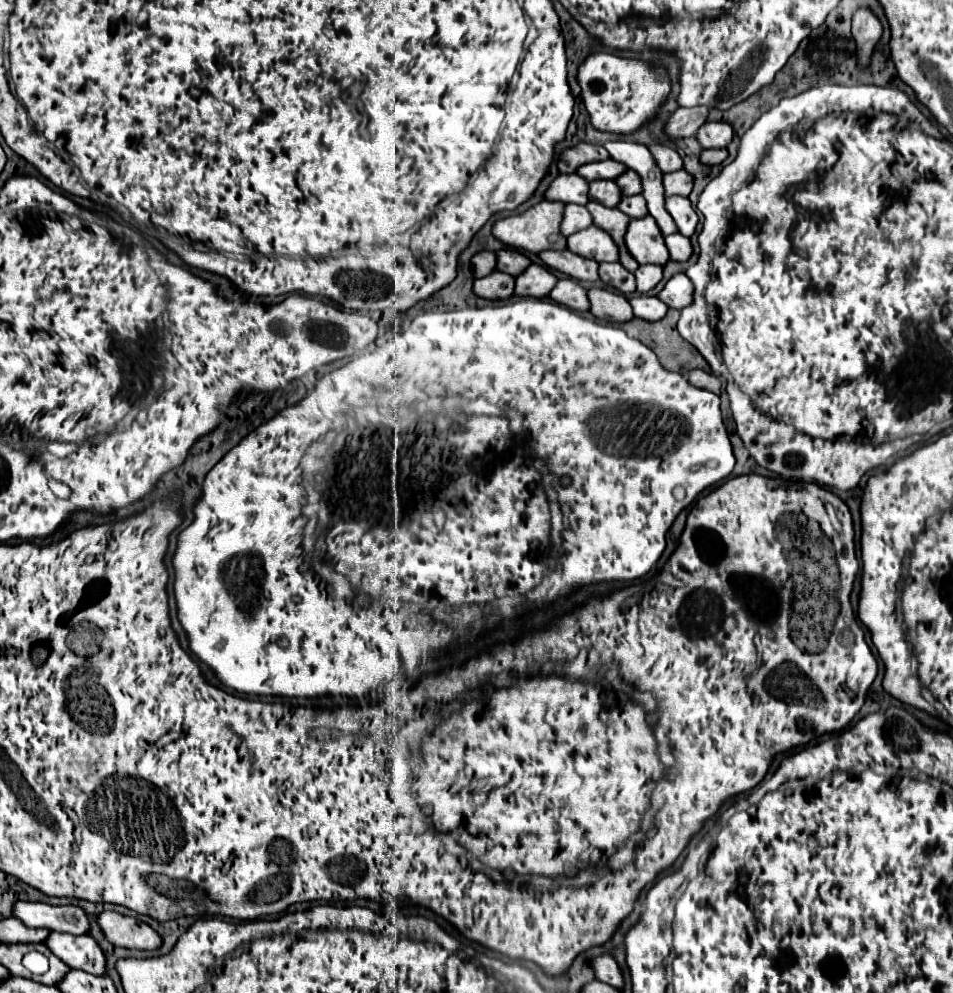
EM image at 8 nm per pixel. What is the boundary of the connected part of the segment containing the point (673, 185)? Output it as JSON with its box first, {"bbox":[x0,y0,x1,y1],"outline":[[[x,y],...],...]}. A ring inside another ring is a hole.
{"bbox":[664,169,694,197],"outline":[[[684,169],[664,173],[666,195],[684,195],[684,197],[688,197],[690,191],[692,191],[692,181],[694,181],[694,177]]]}

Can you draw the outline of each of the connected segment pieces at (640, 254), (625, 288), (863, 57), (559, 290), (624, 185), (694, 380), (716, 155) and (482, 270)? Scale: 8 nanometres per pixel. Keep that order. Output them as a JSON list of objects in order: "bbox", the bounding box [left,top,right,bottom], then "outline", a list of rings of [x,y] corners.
[{"bbox":[624,215,670,265],"outline":[[[650,215],[640,219],[630,219],[624,235],[624,243],[630,255],[640,265],[646,265],[646,263],[664,265],[670,259],[664,245],[664,235],[660,233],[656,221]]]},{"bbox":[600,263,636,293],"outline":[[[600,263],[600,279],[602,283],[618,289],[620,293],[634,293],[636,281],[630,271],[626,271],[620,263]]]},{"bbox":[852,7,882,67],"outline":[[[864,7],[856,9],[856,13],[852,17],[852,35],[856,39],[860,65],[868,67],[872,49],[878,43],[878,39],[882,37],[882,23],[880,23],[880,19],[870,9],[864,9]]]},{"bbox":[550,279,590,313],"outline":[[[560,279],[556,283],[556,287],[550,291],[550,299],[560,303],[560,305],[566,305],[574,311],[580,311],[580,313],[590,309],[586,289],[574,279]]]},{"bbox":[616,169,642,195],"outline":[[[630,169],[626,173],[622,173],[622,177],[616,177],[616,185],[622,189],[624,195],[638,195],[638,193],[642,193],[640,177],[638,177],[638,173],[634,173]]]},{"bbox":[688,369,720,393],"outline":[[[692,369],[688,373],[688,381],[694,385],[694,387],[700,387],[700,389],[708,389],[712,393],[720,393],[720,381],[718,377],[714,377],[712,373],[706,373],[702,369]]]},{"bbox":[700,149,728,165],"outline":[[[706,149],[700,153],[700,163],[704,165],[718,165],[728,157],[726,149]]]},{"bbox":[472,251,496,277],"outline":[[[478,251],[472,257],[472,265],[474,265],[474,277],[486,277],[496,269],[496,253]]]}]

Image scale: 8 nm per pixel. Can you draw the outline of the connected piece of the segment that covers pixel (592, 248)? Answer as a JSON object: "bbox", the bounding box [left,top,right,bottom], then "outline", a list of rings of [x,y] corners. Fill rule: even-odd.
{"bbox":[566,225,618,263],"outline":[[[594,225],[580,229],[578,233],[572,233],[566,239],[566,243],[572,253],[594,259],[598,263],[600,261],[618,261],[618,247],[614,245],[612,237]]]}

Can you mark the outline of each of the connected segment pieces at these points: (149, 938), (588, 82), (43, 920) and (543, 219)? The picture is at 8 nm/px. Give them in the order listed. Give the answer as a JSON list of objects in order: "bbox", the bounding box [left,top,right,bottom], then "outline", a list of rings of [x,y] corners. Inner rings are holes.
[{"bbox":[96,911,162,951],"outline":[[[102,911],[96,915],[96,921],[106,939],[118,947],[152,951],[162,945],[160,935],[154,933],[154,929],[144,921],[138,923],[136,917],[128,917],[116,911]]]},{"bbox":[578,53,670,133],"outline":[[[594,53],[578,69],[578,83],[582,87],[582,99],[590,113],[592,125],[600,131],[632,133],[648,119],[654,117],[666,95],[670,93],[670,81],[664,69],[652,69],[650,65],[634,59],[622,59],[610,53]]]},{"bbox":[14,901,90,935],"outline":[[[14,901],[14,917],[30,927],[44,927],[58,933],[84,935],[90,929],[88,915],[76,905],[48,905],[38,901]]]},{"bbox":[492,199,564,253],"outline":[[[542,199],[520,215],[510,215],[498,219],[492,225],[492,235],[508,247],[524,249],[530,253],[540,253],[550,249],[550,235],[558,235],[558,225],[562,219],[564,203]]]}]

